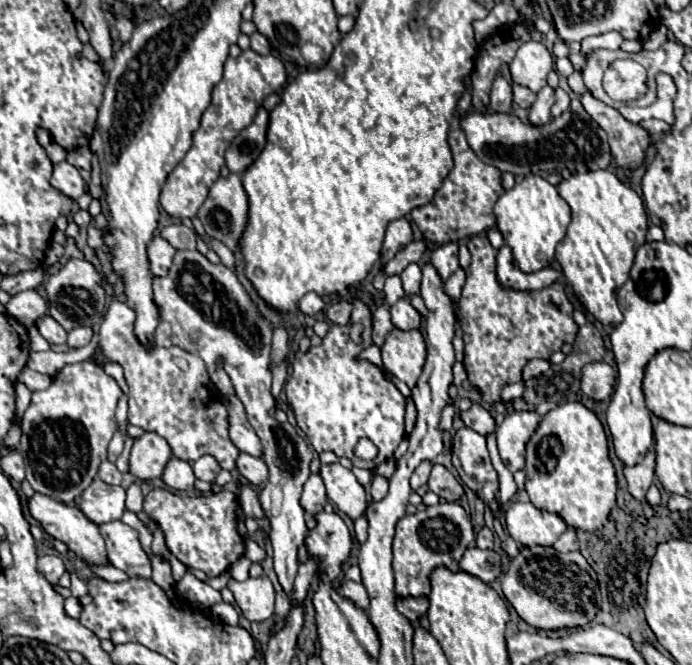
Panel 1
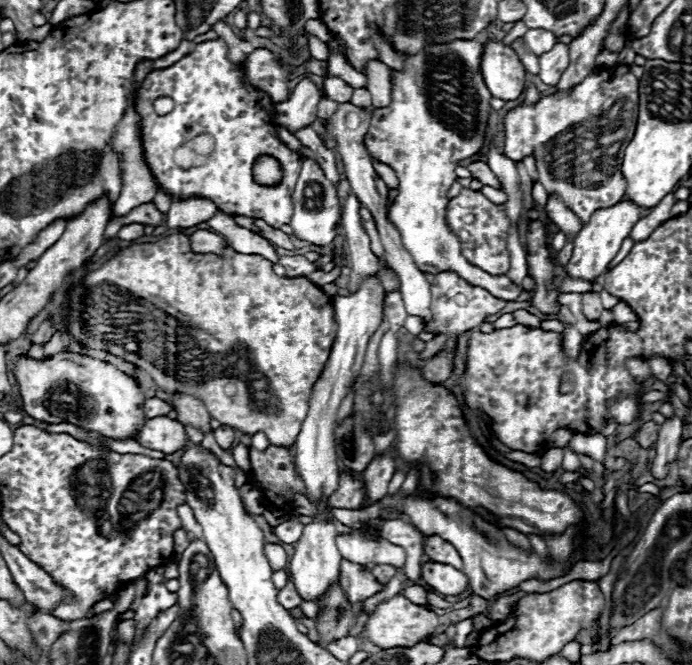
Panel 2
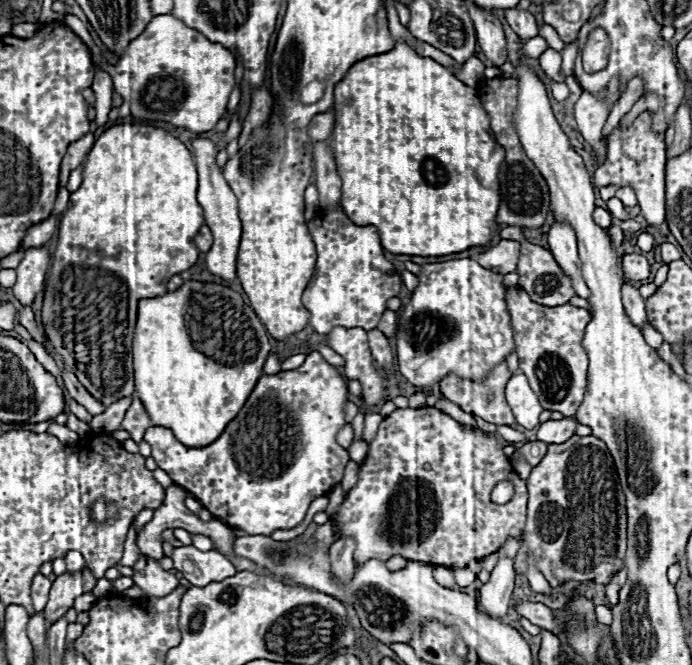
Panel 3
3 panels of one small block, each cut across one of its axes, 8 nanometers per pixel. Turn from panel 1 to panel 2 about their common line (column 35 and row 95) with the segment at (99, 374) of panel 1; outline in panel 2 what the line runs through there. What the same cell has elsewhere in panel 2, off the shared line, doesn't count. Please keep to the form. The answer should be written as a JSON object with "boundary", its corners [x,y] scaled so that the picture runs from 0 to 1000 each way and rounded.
{"boundary":[[[659,60],[642,69],[621,69],[601,84],[587,84],[587,105],[584,108],[566,108],[566,153],[558,162],[543,162],[535,180],[532,202],[526,205],[526,217],[532,229],[561,247],[572,265],[575,265],[575,295],[561,310],[561,328],[575,343],[581,355],[584,373],[592,379],[598,397],[616,409],[630,412],[633,409],[659,409],[665,418],[671,418],[682,430],[694,430],[705,436],[711,445],[725,451],[743,451],[749,448],[757,433],[743,430],[731,415],[711,415],[705,409],[697,409],[694,403],[676,397],[665,376],[662,355],[650,346],[645,334],[645,289],[659,271],[656,253],[665,241],[679,238],[688,232],[699,214],[699,195],[702,180],[708,171],[708,135],[699,126],[699,117],[694,111],[694,81],[697,81],[697,63],[691,60]]]}

